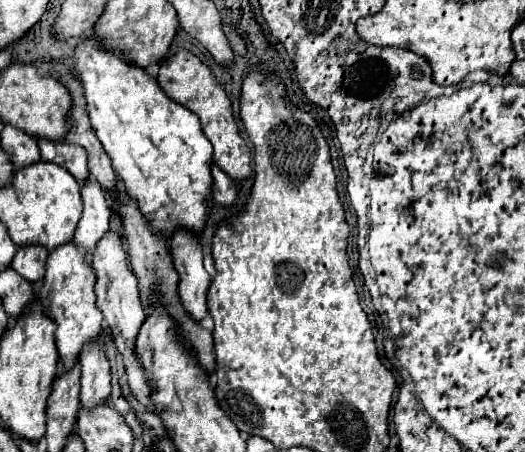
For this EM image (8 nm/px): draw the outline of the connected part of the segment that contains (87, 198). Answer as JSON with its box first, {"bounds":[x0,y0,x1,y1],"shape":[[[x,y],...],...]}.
{"bounds":[74,179,110,251],"shape":[[[86,179],[82,183],[82,201],[84,213],[82,219],[78,221],[74,241],[86,247],[86,251],[92,251],[98,237],[106,233],[106,227],[110,227],[110,205],[106,199],[106,191],[94,179]]]}

